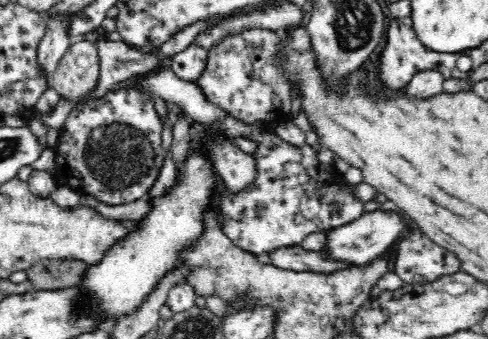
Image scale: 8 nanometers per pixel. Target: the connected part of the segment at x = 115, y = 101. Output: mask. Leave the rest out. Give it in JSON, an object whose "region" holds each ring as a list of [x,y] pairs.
{"region":[[[132,83],[79,105],[61,126],[54,146],[57,177],[78,193],[94,196],[108,206],[145,198],[158,182],[164,164],[164,125],[148,92]]]}

